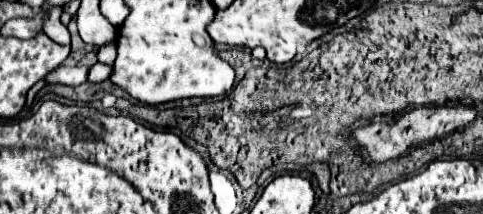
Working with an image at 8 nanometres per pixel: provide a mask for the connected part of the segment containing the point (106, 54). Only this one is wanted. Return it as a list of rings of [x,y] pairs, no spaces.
[[[108,42],[98,50],[98,62],[114,64],[114,60],[116,60],[116,42]]]

